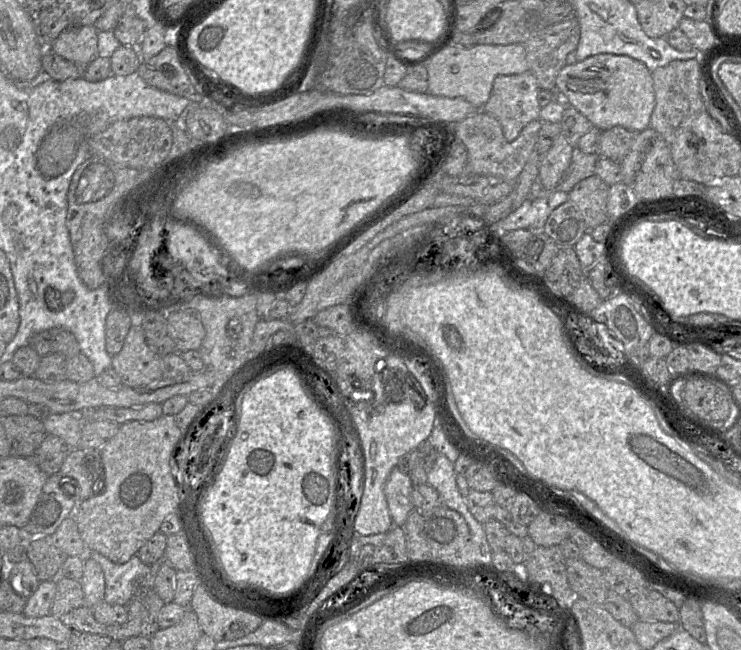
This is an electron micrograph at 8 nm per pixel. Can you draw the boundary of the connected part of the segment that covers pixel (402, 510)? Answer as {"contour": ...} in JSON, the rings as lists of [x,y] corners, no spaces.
{"contour":[[[394,467],[384,485],[384,495],[394,526],[403,526],[412,511],[412,481],[408,473]]]}

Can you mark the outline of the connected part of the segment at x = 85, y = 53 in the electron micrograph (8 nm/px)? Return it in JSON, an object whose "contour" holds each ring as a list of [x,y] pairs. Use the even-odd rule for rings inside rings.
{"contour":[[[81,26],[64,30],[50,45],[50,50],[79,67],[86,67],[98,57],[97,44],[97,29]]]}

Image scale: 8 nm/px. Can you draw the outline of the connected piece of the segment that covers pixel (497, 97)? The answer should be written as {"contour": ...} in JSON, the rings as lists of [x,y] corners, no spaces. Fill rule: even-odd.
{"contour":[[[530,72],[498,76],[492,86],[489,100],[482,110],[500,123],[504,137],[508,142],[512,142],[530,122],[539,119],[541,110],[538,103],[539,91],[540,87],[537,79]]]}

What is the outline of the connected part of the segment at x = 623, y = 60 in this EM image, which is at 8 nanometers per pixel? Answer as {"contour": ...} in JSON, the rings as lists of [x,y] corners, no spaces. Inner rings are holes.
{"contour":[[[598,54],[574,65],[566,65],[557,76],[554,92],[602,131],[623,127],[642,132],[650,127],[655,107],[652,72],[629,56]]]}

